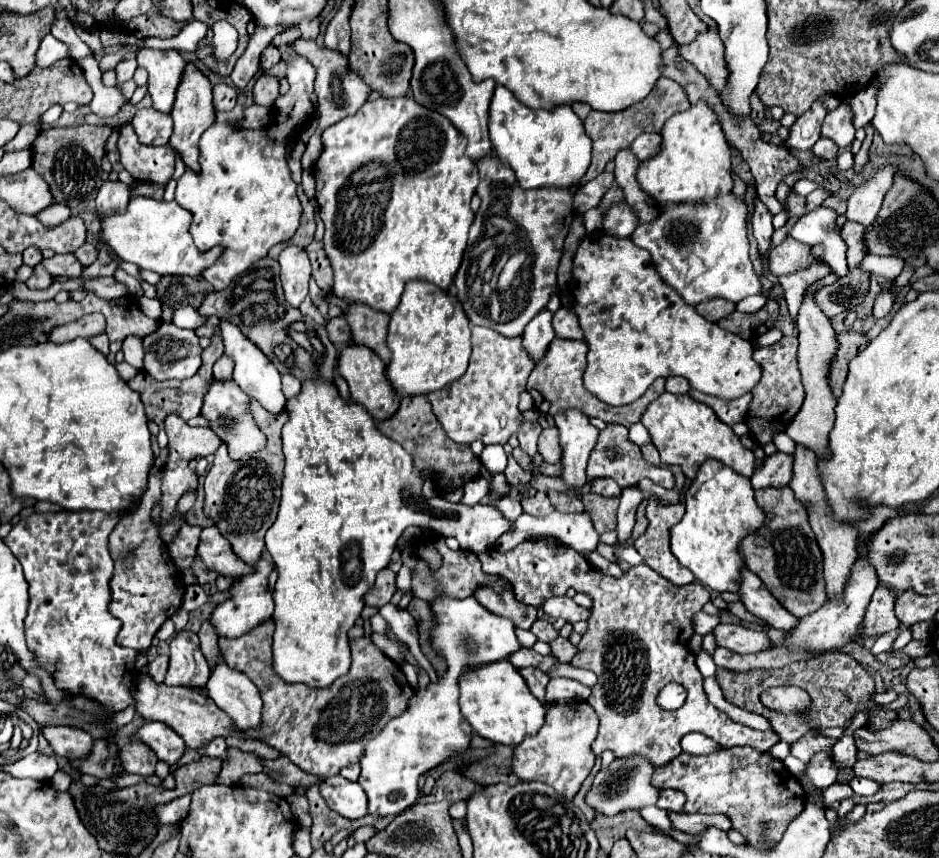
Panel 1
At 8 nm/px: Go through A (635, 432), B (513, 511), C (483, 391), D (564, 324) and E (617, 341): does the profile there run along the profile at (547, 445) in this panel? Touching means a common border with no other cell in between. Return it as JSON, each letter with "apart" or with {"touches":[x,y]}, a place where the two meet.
{"A":"apart","B":"apart","C":{"touches":[537,440]},"D":"apart","E":"apart"}

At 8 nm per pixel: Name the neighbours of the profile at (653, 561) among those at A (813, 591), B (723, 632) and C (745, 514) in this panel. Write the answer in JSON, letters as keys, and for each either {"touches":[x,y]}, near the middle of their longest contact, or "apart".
{"A":"apart","B":"apart","C":{"touches":[670,546]}}

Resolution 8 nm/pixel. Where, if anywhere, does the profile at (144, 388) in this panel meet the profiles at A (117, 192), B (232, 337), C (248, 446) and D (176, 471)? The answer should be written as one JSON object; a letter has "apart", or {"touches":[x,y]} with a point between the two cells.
{"A":"apart","B":{"touches":[222,342]},"C":{"touches":[204,396]},"D":{"touches":[176,415]}}

